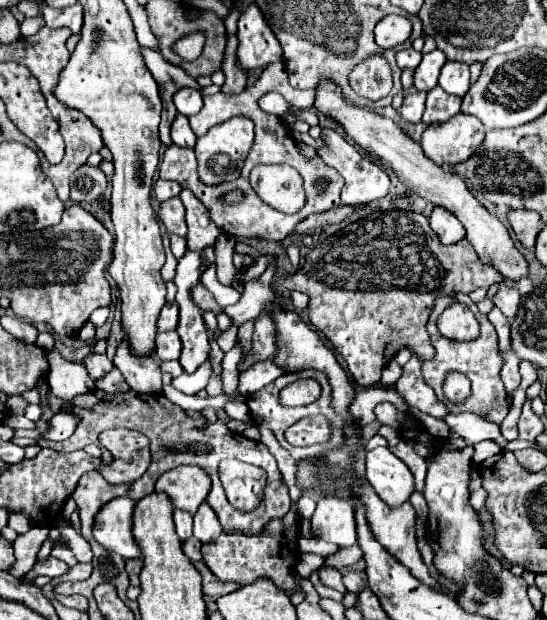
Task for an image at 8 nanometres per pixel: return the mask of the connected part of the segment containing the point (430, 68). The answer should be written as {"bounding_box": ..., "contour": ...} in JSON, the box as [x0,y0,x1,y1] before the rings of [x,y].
{"bounding_box":[413,49,445,91],"contour":[[[439,49],[425,53],[419,67],[413,71],[413,85],[417,91],[429,91],[437,85],[437,77],[441,67],[445,65],[445,53],[441,53]]]}

